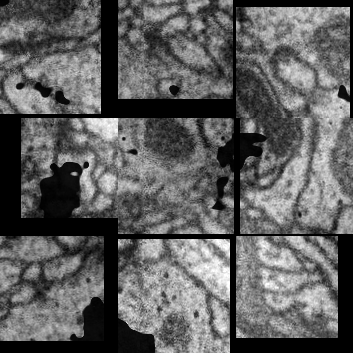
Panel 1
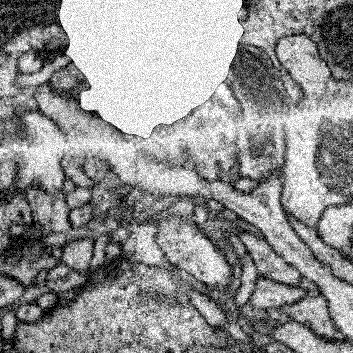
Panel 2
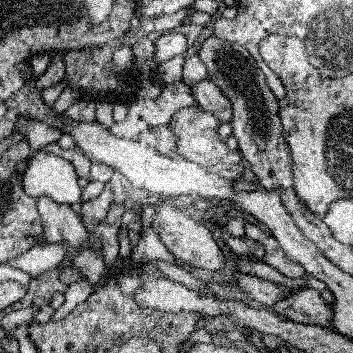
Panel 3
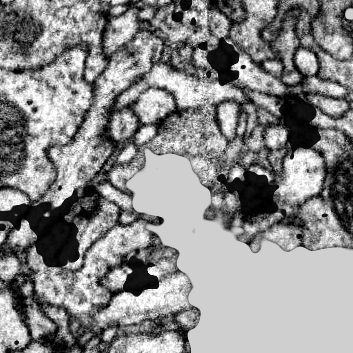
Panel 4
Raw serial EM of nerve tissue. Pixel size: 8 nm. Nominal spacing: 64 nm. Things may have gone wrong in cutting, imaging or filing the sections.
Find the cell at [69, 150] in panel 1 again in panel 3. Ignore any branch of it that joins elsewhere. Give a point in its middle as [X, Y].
[60, 223]

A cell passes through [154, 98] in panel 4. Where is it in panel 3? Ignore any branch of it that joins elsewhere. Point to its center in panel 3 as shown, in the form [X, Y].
[146, 113]

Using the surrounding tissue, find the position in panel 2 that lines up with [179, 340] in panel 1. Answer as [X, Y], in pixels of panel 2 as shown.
[175, 339]

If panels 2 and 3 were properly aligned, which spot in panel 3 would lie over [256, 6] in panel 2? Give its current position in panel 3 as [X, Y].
[246, 8]

